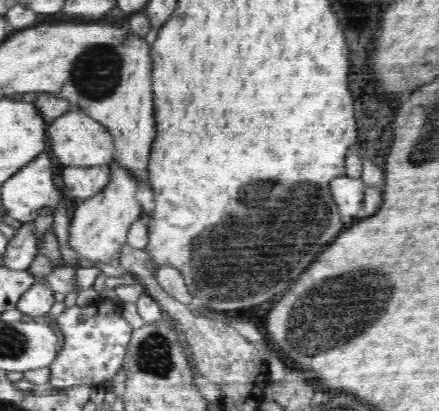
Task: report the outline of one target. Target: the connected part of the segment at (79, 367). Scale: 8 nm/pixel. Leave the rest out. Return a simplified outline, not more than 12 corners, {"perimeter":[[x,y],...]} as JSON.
{"perimeter":[[96,299],[57,317],[52,388],[104,384],[133,329]]}

